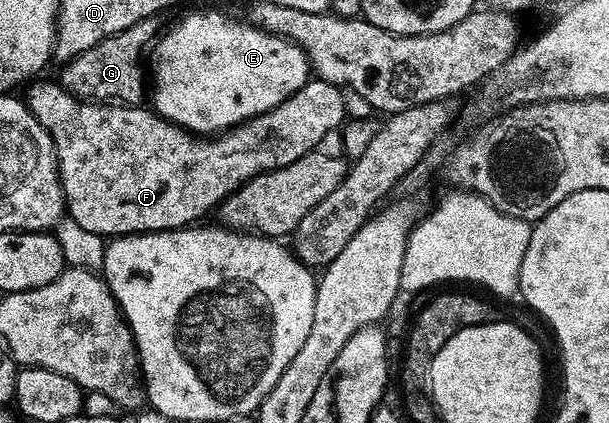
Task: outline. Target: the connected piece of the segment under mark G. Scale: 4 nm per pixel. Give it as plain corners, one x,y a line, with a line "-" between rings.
158,17
146,18
93,44
93,48
81,52
64,65
67,67
57,75
59,85
74,98
101,103
110,100
112,103
125,106
143,106
149,94
149,82
145,77
145,55
160,33
159,21

